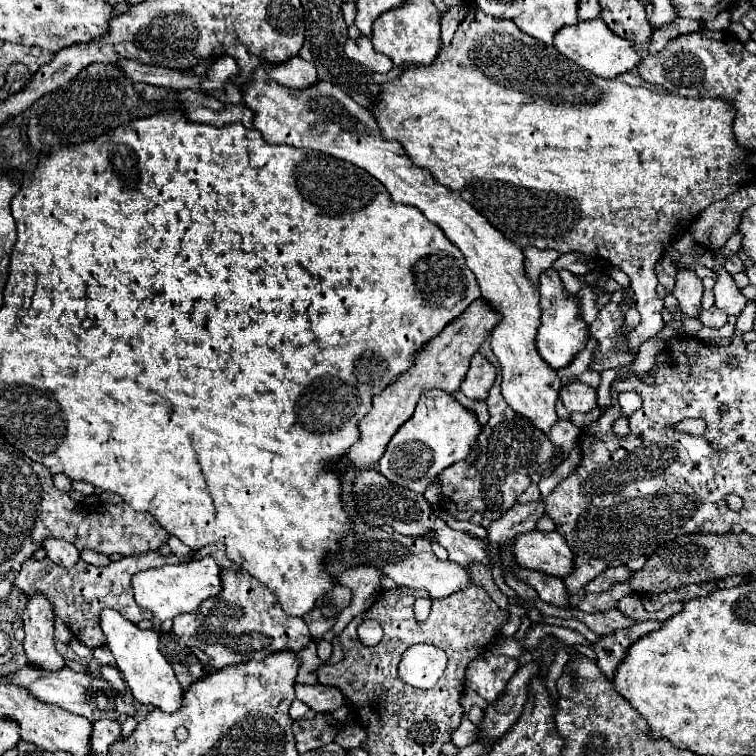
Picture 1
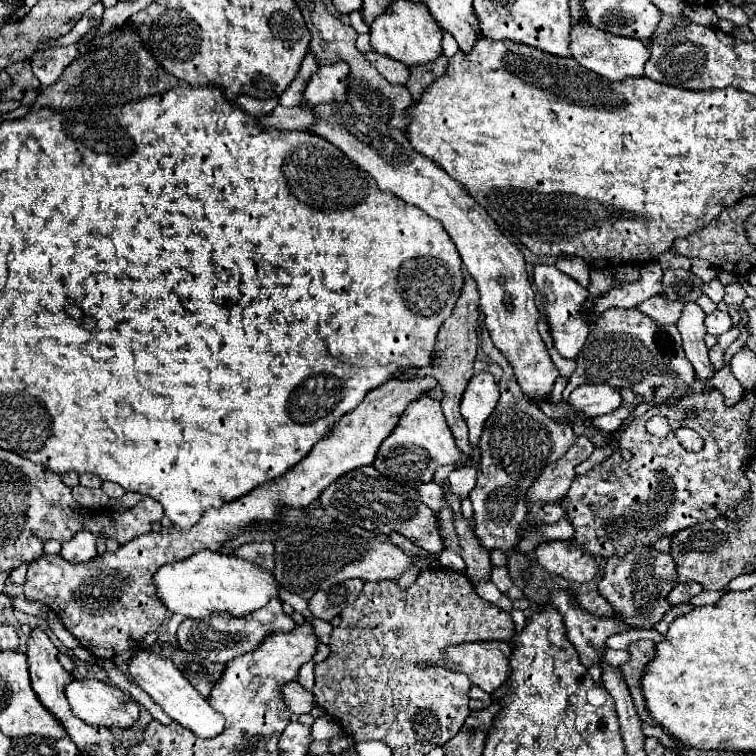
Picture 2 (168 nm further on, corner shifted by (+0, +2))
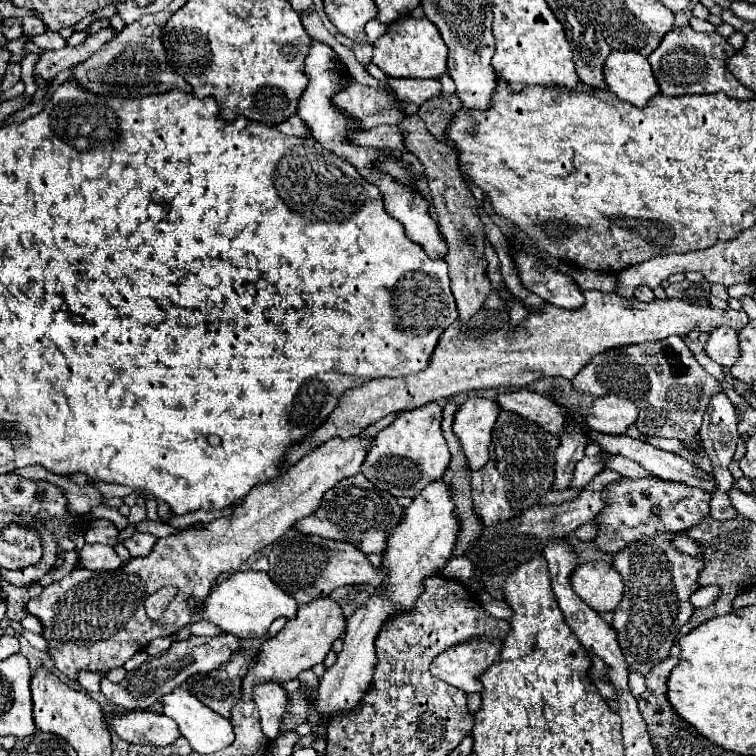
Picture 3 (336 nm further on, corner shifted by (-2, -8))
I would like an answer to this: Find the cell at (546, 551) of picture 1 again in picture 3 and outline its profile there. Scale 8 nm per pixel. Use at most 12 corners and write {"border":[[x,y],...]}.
{"border":[[606,562],[580,564],[574,592],[600,614],[614,610],[622,576]]}

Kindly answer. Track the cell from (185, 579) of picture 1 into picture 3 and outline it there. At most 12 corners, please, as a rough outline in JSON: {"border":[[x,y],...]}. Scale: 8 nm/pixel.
{"border":[[240,570],[202,600],[200,620],[264,636],[298,604],[266,572]]}

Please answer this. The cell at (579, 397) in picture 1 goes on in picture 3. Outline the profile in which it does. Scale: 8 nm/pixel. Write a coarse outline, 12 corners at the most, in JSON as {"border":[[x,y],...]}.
{"border":[[618,396],[596,398],[584,414],[586,426],[624,434],[638,408]]}

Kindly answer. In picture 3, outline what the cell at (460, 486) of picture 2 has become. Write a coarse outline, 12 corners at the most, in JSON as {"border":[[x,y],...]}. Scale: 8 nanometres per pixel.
{"border":[[472,396],[456,412],[454,434],[472,470],[488,462],[496,400]]}

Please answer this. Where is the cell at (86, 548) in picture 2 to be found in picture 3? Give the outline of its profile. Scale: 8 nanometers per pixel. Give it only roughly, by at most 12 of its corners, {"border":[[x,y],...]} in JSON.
{"border":[[84,544],[78,562],[94,572],[116,570],[122,560],[106,544]]}

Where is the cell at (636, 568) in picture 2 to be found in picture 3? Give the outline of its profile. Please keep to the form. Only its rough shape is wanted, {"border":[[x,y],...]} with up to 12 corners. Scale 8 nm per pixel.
{"border":[[646,538],[614,556],[628,670],[668,656],[702,560]]}

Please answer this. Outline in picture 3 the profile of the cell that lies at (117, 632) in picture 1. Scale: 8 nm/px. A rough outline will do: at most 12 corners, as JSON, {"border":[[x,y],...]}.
{"border":[[184,688],[160,698],[194,752],[214,754],[234,740],[228,718]]}

